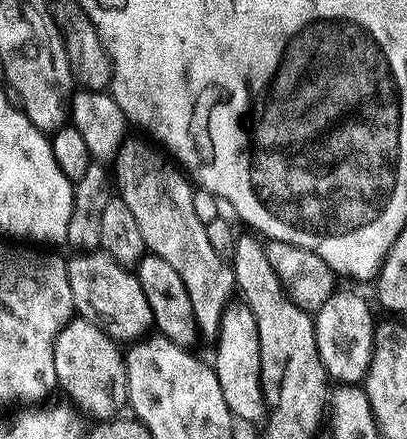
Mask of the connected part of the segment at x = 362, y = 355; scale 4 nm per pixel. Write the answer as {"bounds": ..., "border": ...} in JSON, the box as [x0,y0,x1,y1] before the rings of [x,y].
{"bounds":[313,289,373,384],"border":[[[334,289],[332,296],[315,312],[313,331],[315,344],[319,348],[319,360],[323,360],[323,368],[330,379],[340,380],[345,384],[361,384],[365,381],[365,373],[369,371],[371,356],[373,355],[373,310],[369,302],[361,294],[353,290]]]}

